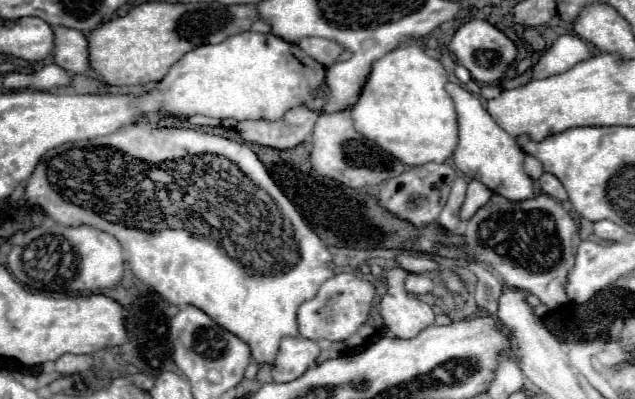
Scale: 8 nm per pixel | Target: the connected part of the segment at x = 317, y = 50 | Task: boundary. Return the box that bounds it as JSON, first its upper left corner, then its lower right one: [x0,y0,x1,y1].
[298,38,344,66]

